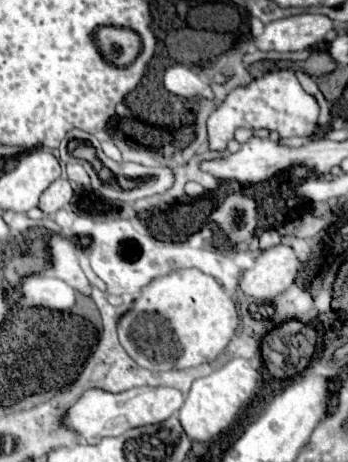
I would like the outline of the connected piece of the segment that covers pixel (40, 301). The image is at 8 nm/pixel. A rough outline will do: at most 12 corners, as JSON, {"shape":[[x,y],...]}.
{"shape":[[33,274],[21,298],[51,310],[69,310],[75,290],[59,278]]}

